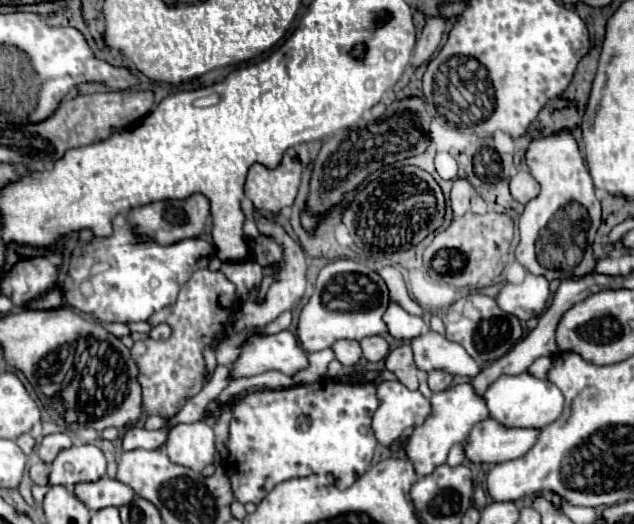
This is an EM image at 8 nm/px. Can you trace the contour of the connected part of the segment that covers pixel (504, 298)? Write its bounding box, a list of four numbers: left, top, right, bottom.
[496,273,550,321]

